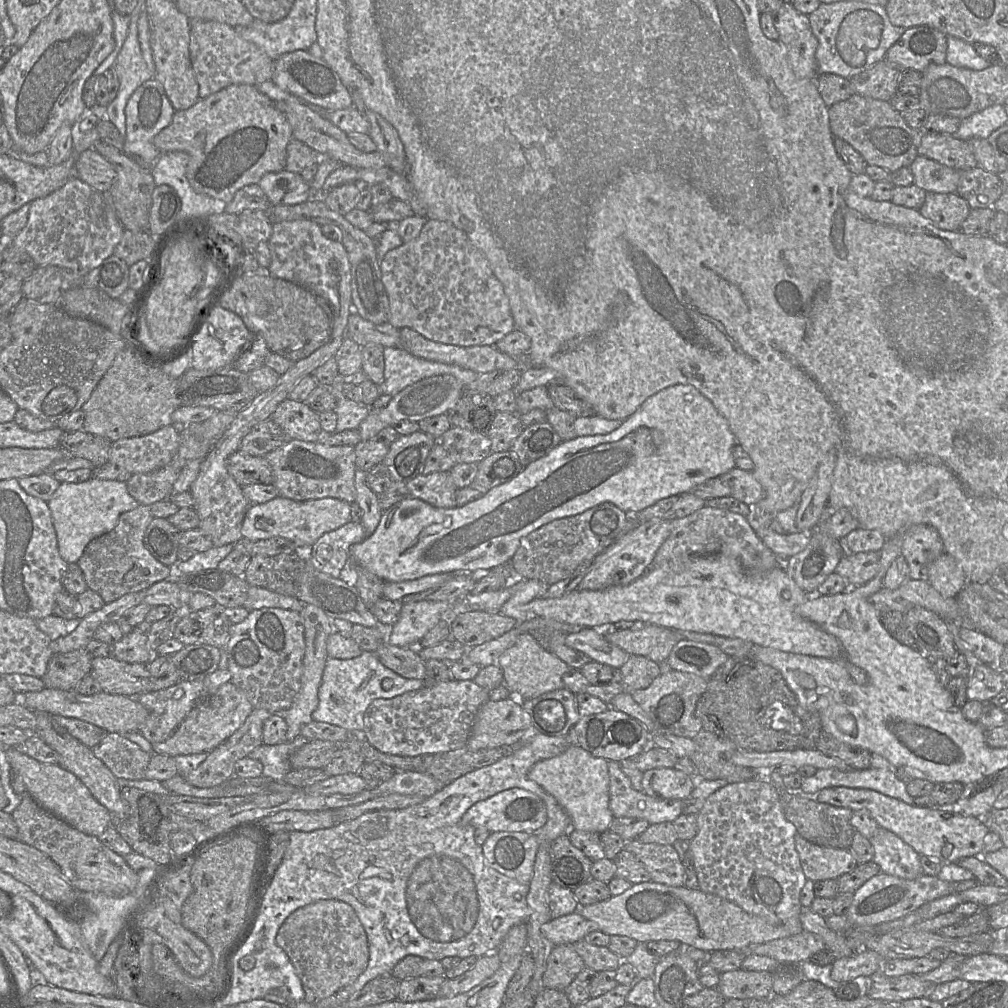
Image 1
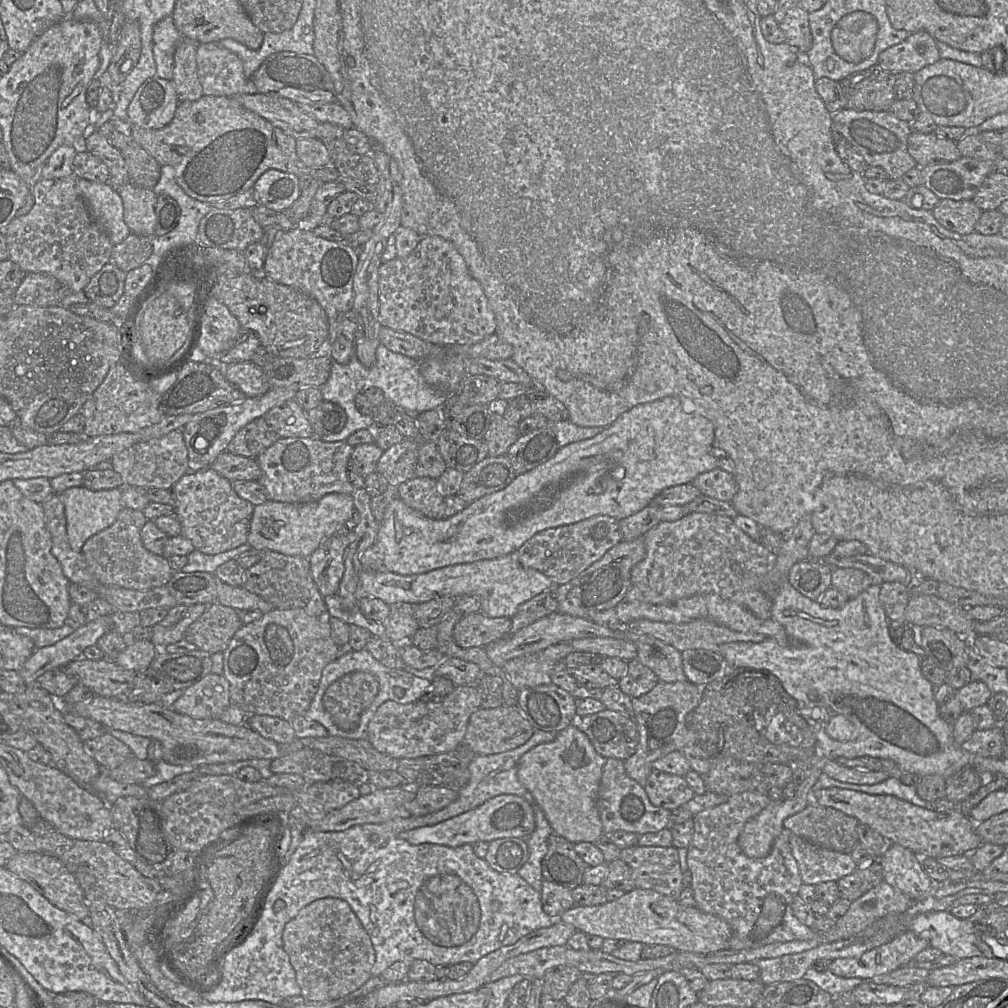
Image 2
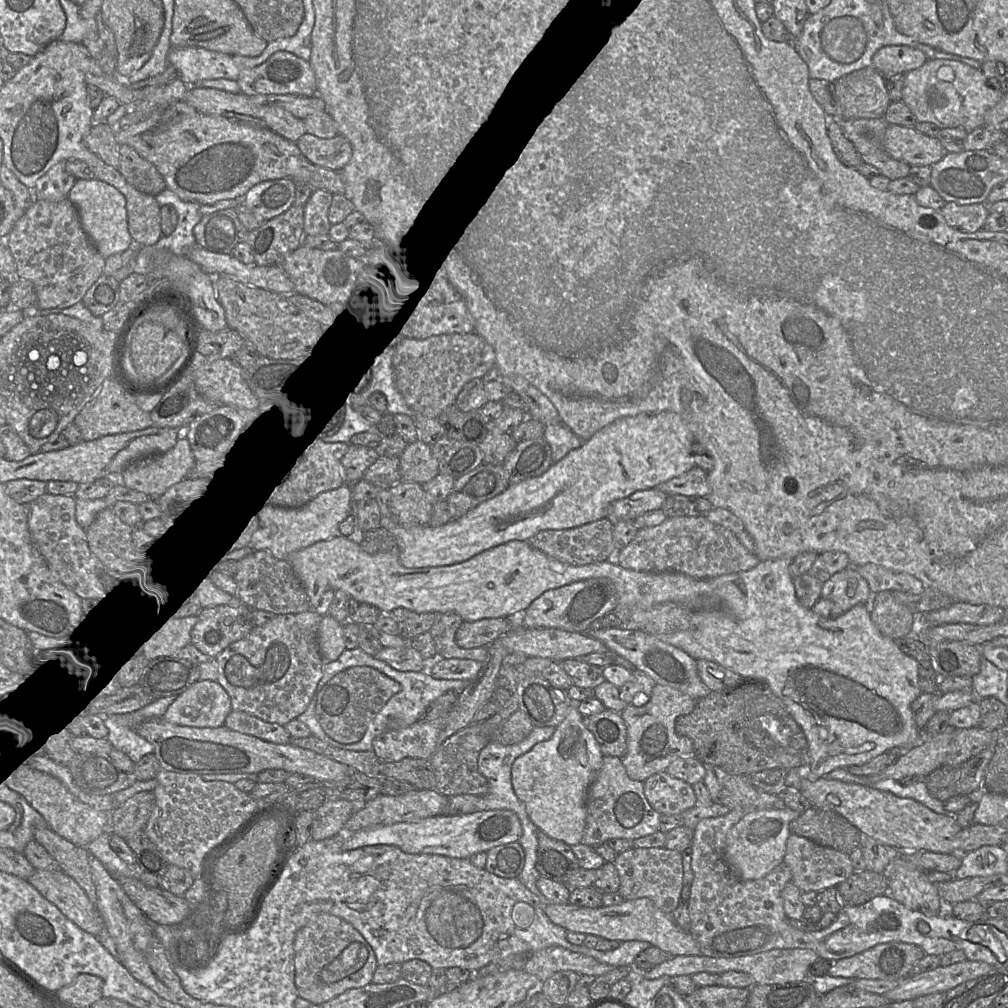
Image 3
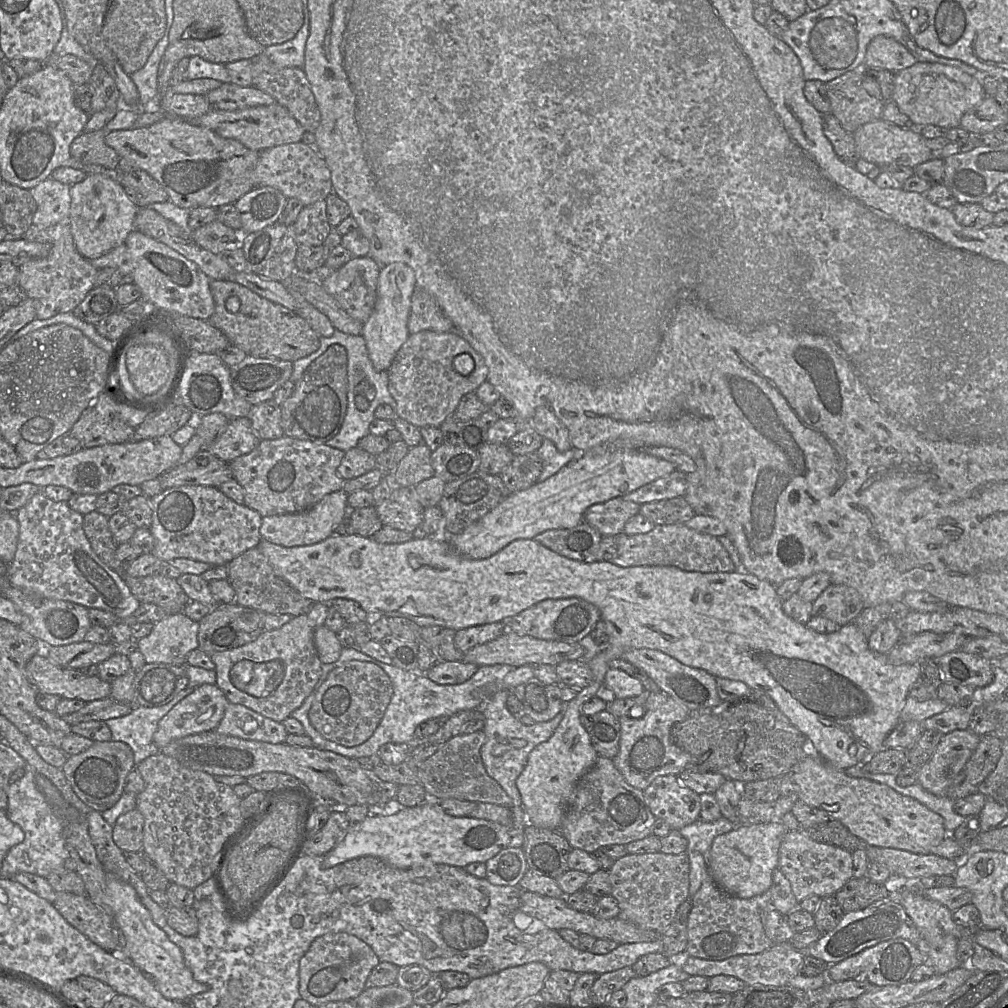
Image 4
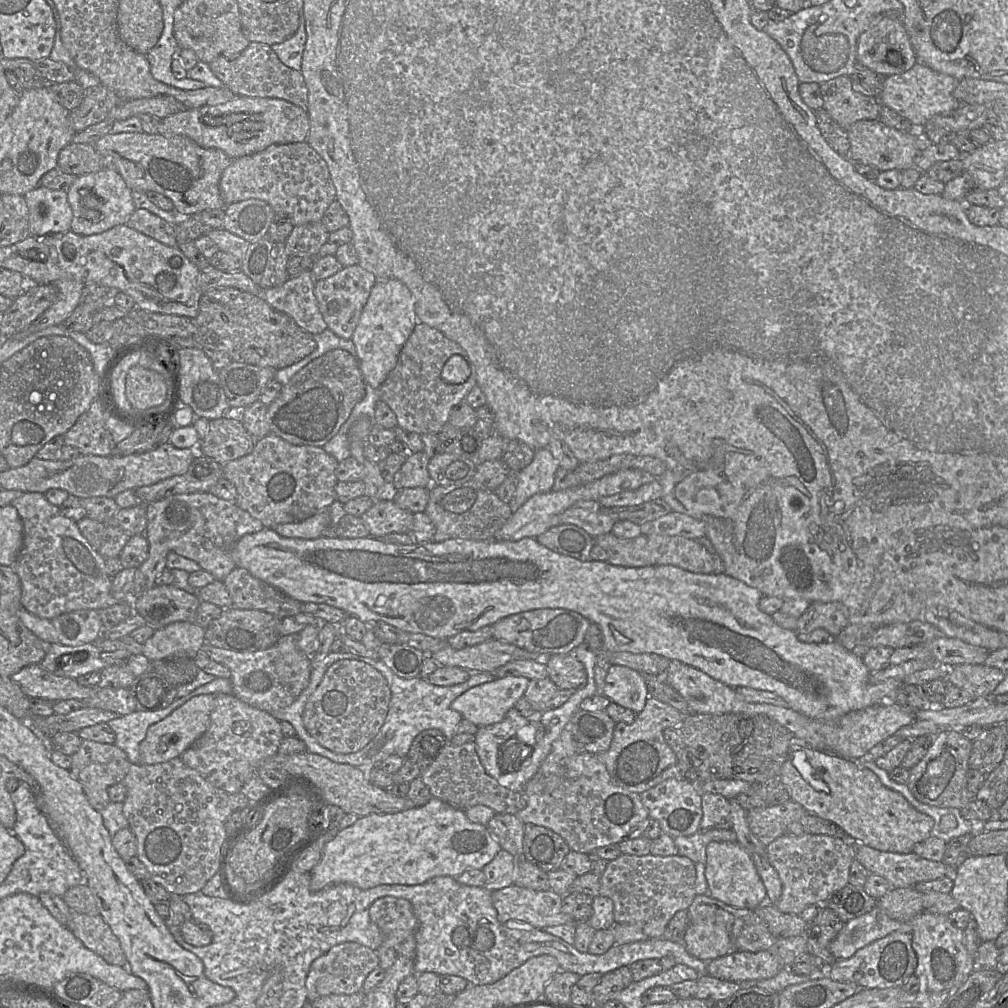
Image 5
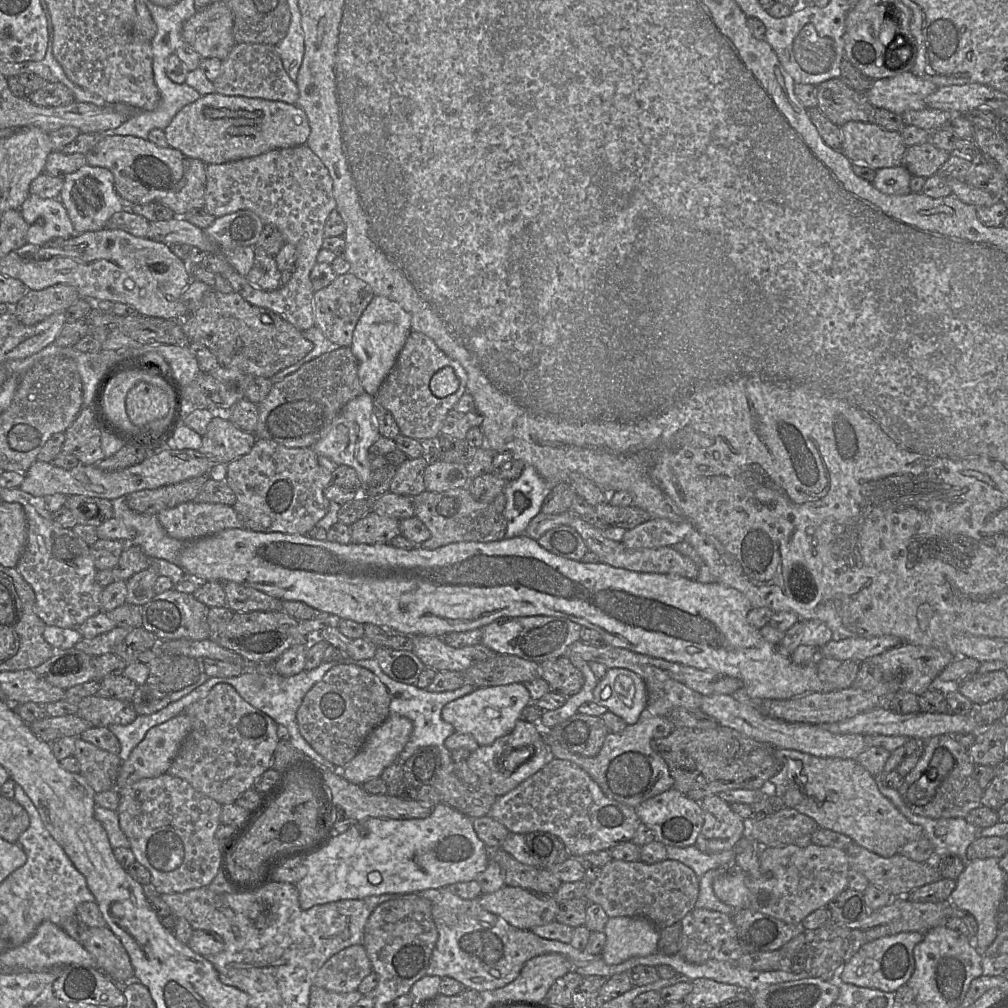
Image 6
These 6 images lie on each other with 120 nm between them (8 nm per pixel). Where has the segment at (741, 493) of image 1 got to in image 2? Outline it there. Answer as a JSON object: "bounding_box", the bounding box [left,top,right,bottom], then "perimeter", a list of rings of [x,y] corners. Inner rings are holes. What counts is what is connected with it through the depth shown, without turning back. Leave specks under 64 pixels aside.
{"bounding_box":[691,468,739,502],"perimeter":[[[720,468],[699,474],[691,483],[702,495],[720,501],[731,502],[739,489],[734,475]]]}

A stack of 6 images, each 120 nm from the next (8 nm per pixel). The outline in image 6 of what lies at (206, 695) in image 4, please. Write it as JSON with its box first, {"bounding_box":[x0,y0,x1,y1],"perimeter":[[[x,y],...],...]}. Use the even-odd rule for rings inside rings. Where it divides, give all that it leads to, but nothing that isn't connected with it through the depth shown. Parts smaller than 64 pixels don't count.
{"bounding_box":[115,713,192,794],"perimeter":[[[180,713],[170,720],[148,730],[143,740],[132,750],[129,758],[122,762],[115,785],[115,789],[119,794],[121,790],[141,779],[154,778],[167,773],[182,742],[191,729],[192,723],[190,718],[186,714]]]}

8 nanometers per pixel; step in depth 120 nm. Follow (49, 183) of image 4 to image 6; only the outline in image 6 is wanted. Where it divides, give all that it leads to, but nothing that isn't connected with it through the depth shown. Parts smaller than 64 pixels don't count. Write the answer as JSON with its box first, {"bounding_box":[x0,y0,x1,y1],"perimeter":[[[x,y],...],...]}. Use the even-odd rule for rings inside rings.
{"bounding_box":[19,194,76,245],"perimeter":[[[30,194],[19,210],[28,225],[28,243],[43,245],[76,234],[59,198],[41,198]]]}

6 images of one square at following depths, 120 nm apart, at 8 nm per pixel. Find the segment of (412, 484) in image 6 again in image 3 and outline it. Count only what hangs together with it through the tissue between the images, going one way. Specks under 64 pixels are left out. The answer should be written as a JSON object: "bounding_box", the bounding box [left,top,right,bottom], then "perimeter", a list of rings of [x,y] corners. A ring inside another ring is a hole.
{"bounding_box":[399,439,439,485],"perimeter":[[[420,439],[408,444],[399,458],[401,481],[424,485],[439,474],[431,446]]]}

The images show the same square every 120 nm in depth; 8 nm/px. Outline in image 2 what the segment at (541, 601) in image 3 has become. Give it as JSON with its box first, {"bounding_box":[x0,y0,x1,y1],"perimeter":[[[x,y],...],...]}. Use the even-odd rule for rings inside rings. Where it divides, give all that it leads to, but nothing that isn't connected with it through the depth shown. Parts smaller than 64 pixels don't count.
{"bounding_box":[552,537,645,619],"perimeter":[[[642,537],[617,543],[576,578],[563,585],[554,585],[552,589],[555,589],[558,601],[557,612],[590,619],[597,612],[613,608],[624,599],[630,587],[632,568],[645,556]]]}

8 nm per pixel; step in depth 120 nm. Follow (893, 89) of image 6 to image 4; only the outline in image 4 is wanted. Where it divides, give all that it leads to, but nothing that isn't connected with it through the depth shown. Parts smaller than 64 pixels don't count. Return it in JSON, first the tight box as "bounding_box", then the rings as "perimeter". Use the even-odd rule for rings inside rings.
{"bounding_box":[892,61,985,127],"perimeter":[[[917,61],[913,66],[895,73],[892,101],[919,127],[958,127],[963,115],[985,97],[981,78],[971,76],[954,66]]]}

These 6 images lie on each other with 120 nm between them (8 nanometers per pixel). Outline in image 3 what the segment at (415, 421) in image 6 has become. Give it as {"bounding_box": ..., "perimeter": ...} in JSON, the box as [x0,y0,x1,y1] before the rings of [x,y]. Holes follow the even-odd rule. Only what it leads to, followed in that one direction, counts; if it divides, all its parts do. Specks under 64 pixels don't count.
{"bounding_box":[394,334,496,418],"perimeter":[[[443,334],[428,339],[400,343],[394,352],[396,385],[408,407],[416,414],[438,418],[456,399],[469,381],[494,376],[496,354],[487,341],[477,335]]]}

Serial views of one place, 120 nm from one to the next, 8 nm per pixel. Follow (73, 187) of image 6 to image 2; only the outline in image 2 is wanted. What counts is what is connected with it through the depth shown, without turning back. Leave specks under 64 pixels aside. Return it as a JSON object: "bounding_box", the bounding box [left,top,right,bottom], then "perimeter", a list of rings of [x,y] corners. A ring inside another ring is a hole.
{"bounding_box":[78,178,131,245],"perimeter":[[[78,178],[79,190],[93,220],[105,231],[113,245],[123,242],[131,231],[123,216],[123,202],[116,189],[108,183]]]}

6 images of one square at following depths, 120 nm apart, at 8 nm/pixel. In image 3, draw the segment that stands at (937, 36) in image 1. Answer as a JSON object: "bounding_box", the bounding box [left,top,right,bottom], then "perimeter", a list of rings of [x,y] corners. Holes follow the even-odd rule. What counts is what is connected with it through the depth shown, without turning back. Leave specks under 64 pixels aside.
{"bounding_box":[872,45,927,75],"perimeter":[[[889,45],[874,53],[872,66],[883,75],[906,74],[921,67],[927,60],[927,56],[917,48]]]}

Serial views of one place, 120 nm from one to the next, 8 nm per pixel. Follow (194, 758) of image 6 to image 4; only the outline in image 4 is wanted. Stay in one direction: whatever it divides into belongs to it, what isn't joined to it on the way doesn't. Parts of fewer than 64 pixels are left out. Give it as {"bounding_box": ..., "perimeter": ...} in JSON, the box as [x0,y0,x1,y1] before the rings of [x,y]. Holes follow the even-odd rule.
{"bounding_box":[215,702,288,744],"perimeter":[[[230,702],[215,730],[224,735],[273,744],[285,743],[288,736],[282,722],[262,716],[244,705]]]}

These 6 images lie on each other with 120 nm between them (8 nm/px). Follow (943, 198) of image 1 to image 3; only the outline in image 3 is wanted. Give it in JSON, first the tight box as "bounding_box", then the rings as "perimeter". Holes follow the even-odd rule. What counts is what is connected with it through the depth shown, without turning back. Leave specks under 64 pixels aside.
{"bounding_box":[940,202,990,232],"perimeter":[[[946,202],[940,212],[949,226],[964,232],[983,229],[990,213],[985,203],[958,204],[955,202]]]}

